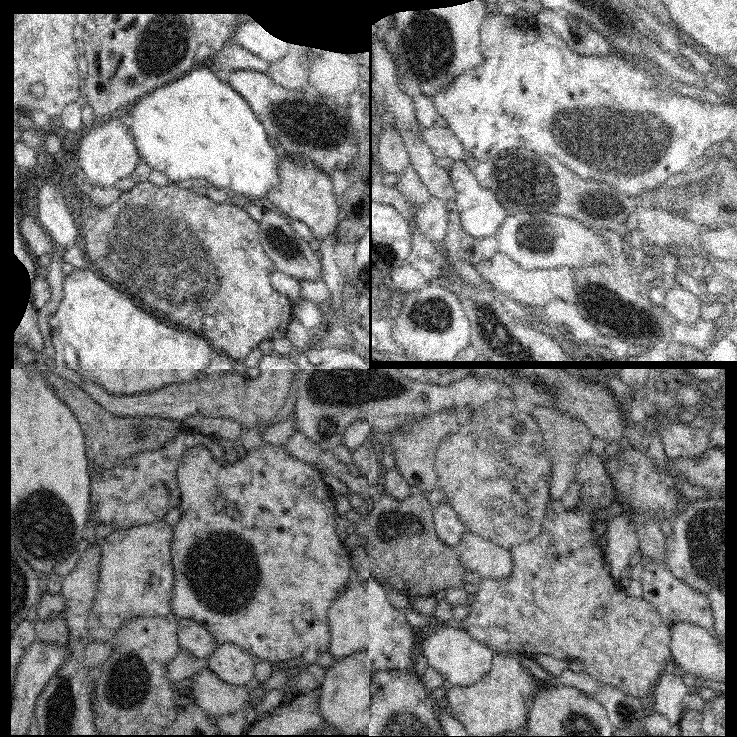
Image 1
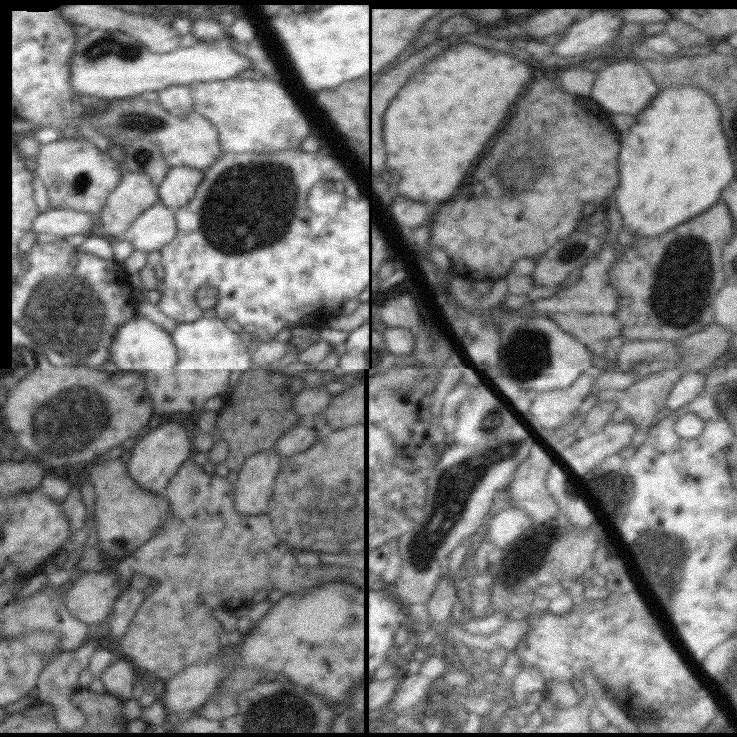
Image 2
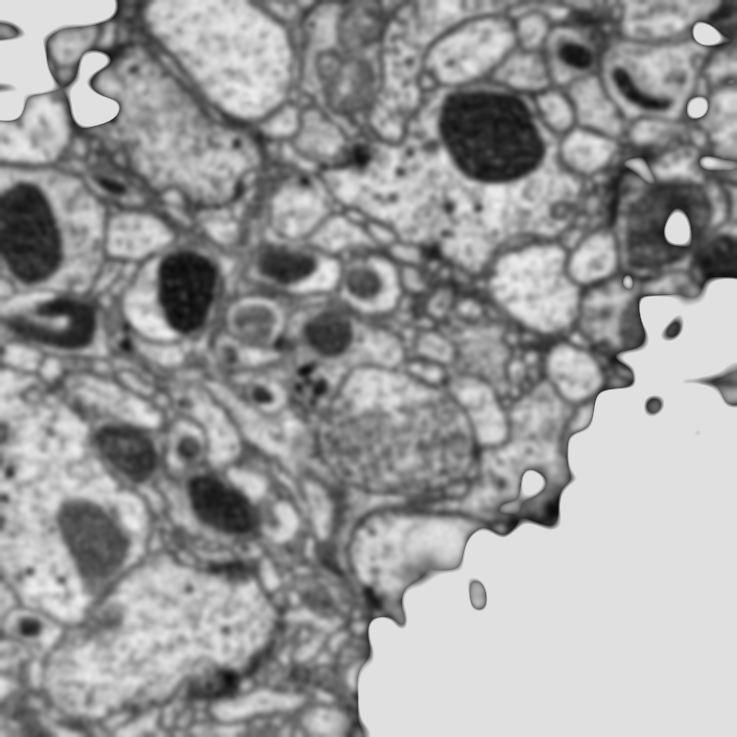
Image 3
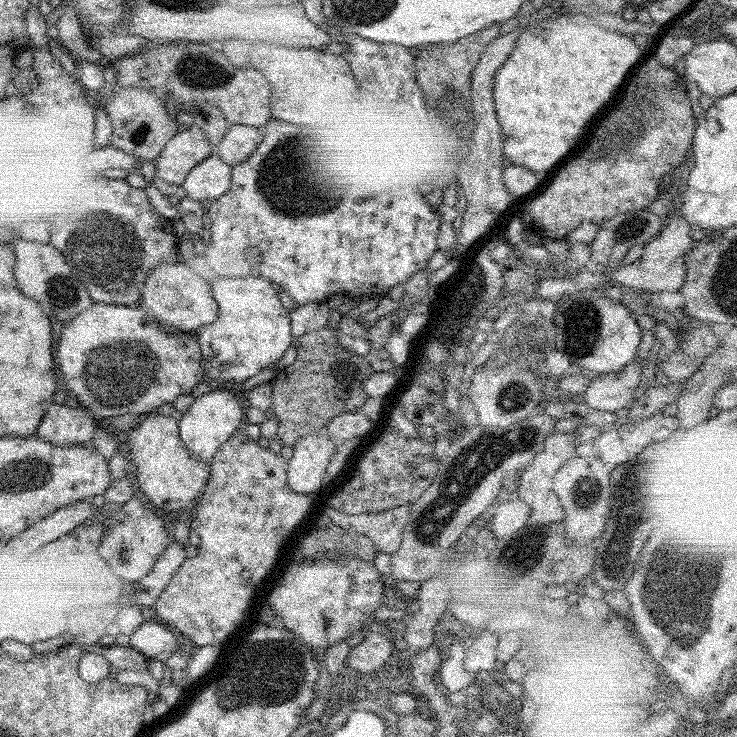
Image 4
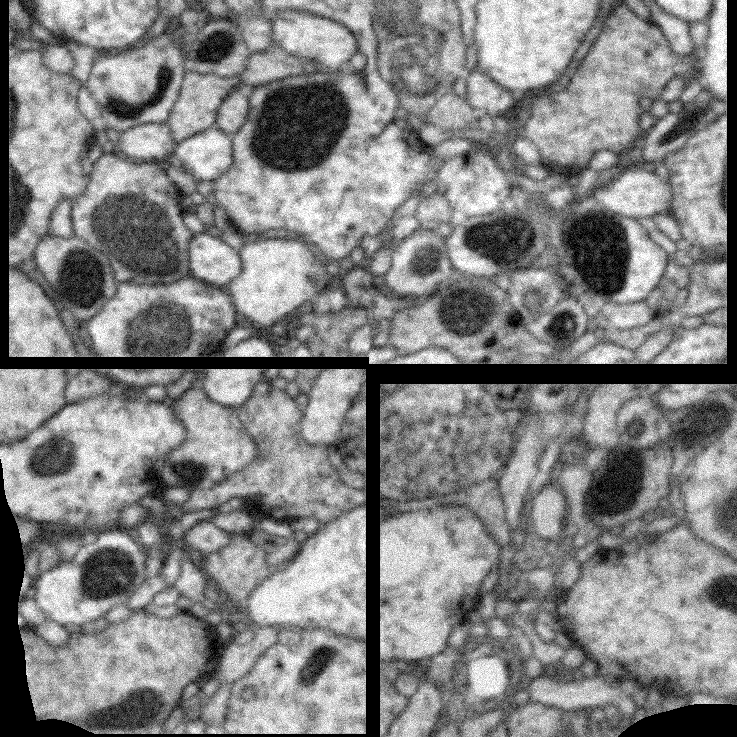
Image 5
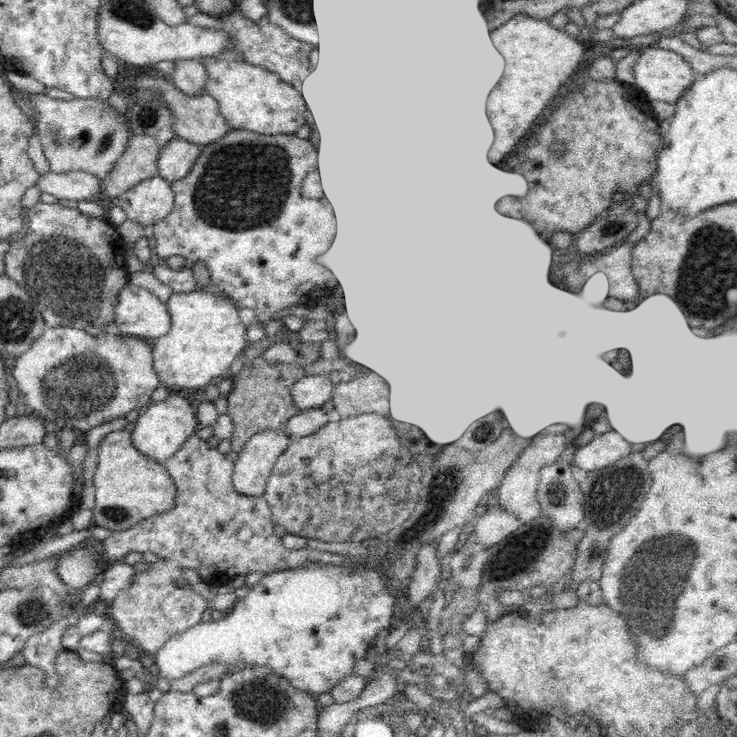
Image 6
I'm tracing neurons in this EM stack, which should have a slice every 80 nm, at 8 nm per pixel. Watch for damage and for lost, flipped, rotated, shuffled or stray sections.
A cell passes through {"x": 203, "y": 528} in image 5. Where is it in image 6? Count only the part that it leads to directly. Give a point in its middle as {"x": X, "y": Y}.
{"x": 118, "y": 575}

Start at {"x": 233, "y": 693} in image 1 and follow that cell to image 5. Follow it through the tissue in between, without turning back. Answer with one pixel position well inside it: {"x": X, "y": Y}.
{"x": 196, "y": 110}

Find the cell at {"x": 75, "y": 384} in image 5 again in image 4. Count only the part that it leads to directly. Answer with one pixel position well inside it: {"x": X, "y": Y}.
{"x": 63, "y": 426}

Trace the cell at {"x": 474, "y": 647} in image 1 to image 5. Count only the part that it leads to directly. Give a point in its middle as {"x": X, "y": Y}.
{"x": 230, "y": 380}

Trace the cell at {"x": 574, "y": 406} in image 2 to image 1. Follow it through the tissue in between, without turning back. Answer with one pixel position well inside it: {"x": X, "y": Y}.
{"x": 433, "y": 218}

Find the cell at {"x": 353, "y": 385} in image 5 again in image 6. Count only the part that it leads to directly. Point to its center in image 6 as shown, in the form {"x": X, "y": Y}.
{"x": 256, "y": 462}

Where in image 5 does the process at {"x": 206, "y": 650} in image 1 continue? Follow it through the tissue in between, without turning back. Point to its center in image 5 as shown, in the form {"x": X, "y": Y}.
{"x": 232, "y": 114}

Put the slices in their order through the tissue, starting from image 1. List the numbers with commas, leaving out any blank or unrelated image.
1, 4, 2, 6, 3, 5

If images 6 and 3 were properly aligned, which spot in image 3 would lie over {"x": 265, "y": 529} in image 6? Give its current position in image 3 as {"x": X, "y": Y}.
{"x": 482, "y": 479}

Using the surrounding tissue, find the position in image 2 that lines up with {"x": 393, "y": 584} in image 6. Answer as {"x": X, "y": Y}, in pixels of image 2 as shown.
{"x": 415, "y": 589}

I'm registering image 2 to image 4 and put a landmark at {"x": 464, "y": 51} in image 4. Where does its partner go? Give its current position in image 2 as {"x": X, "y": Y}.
{"x": 347, "y": 95}

